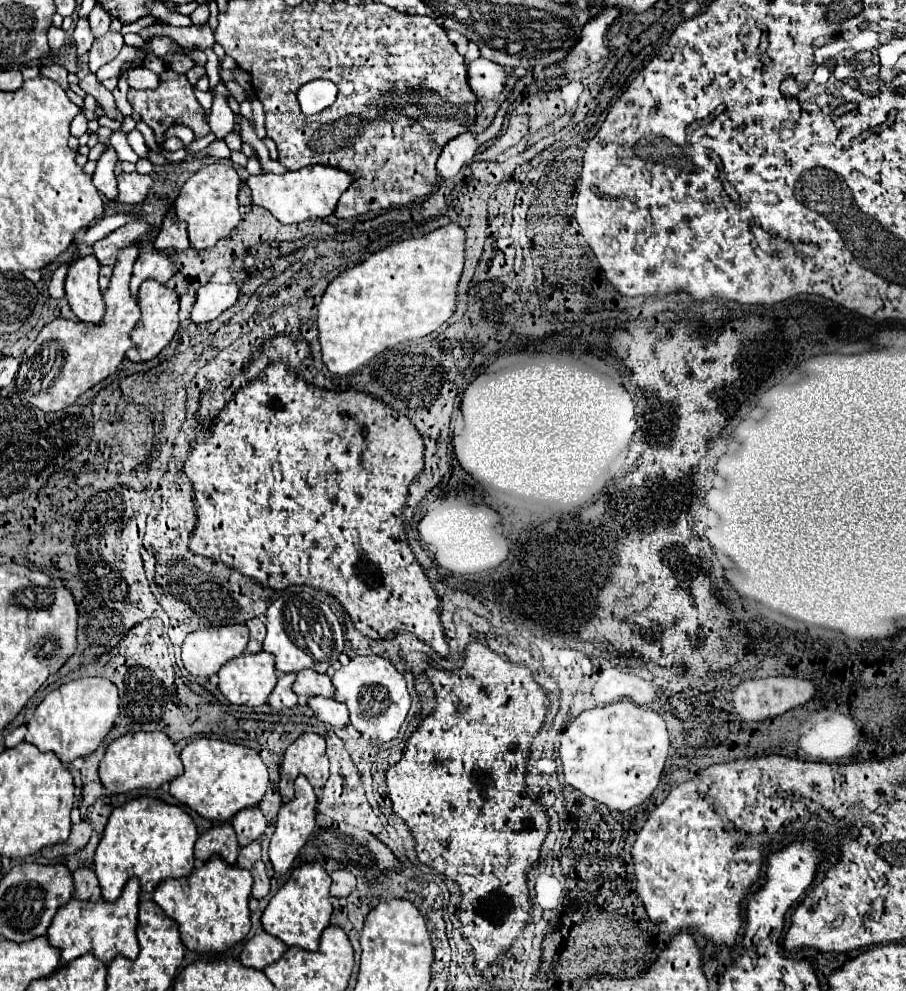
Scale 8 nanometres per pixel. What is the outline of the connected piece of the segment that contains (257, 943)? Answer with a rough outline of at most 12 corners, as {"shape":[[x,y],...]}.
{"shape":[[260,931],[242,945],[240,961],[264,969],[286,945]]}

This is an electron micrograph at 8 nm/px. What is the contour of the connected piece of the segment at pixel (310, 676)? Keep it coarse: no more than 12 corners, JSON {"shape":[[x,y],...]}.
{"shape":[[298,671],[294,693],[300,697],[332,697],[334,685],[326,673]]}

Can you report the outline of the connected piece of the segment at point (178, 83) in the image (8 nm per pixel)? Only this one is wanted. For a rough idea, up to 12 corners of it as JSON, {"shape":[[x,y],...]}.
{"shape":[[167,69],[156,91],[128,91],[158,145],[174,123],[210,131],[186,75]]}

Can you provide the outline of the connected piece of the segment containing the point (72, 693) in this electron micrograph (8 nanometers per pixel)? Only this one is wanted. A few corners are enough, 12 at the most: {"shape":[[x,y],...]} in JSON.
{"shape":[[82,677],[50,691],[26,741],[86,757],[118,715],[118,687]]}

